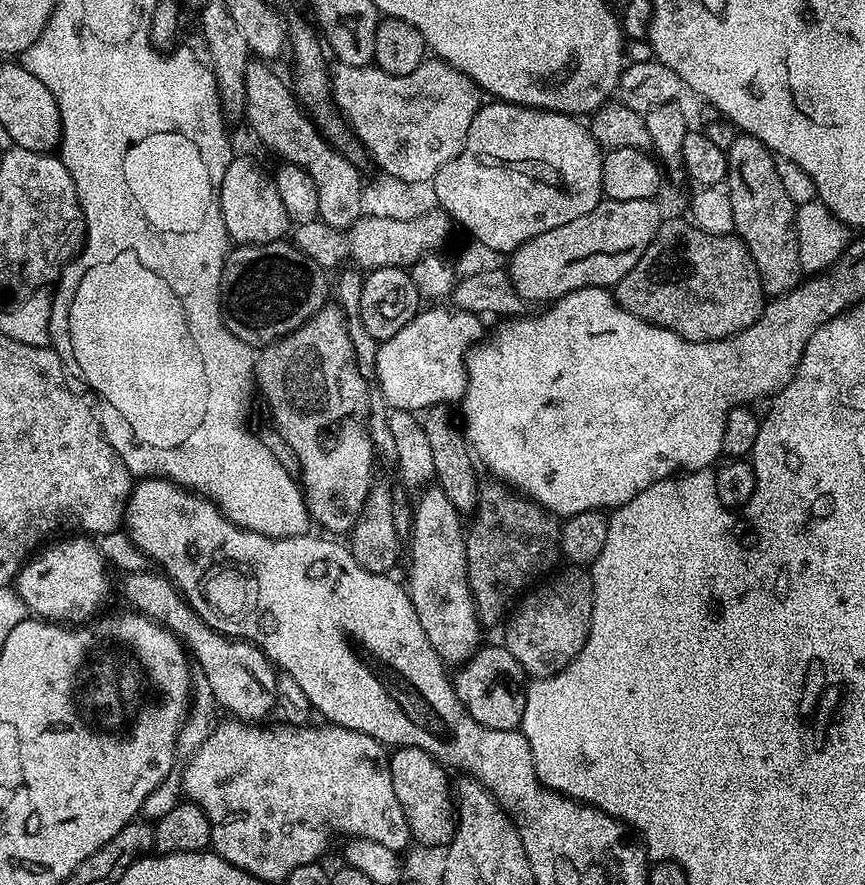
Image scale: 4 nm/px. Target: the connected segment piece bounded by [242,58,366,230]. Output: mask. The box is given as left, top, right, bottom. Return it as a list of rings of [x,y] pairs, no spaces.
[[[259,58],[249,59],[244,75],[245,98],[243,119],[248,119],[252,132],[268,148],[273,148],[281,161],[298,164],[314,178],[318,189],[319,219],[337,230],[347,230],[361,219],[366,208],[366,186],[360,182],[360,172],[347,160],[341,149],[328,144],[312,125],[313,117],[302,107],[289,81],[272,69],[271,63]]]

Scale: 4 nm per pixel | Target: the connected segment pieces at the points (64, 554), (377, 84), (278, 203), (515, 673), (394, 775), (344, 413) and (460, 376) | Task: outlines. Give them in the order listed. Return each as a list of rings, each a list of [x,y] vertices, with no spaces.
[[[83,535],[60,539],[64,540],[49,543],[25,563],[14,587],[26,602],[29,613],[49,622],[84,622],[97,615],[96,607],[104,600],[108,588],[108,576],[104,573],[106,561],[97,545]]]
[[[435,58],[425,59],[424,63],[418,66],[418,70],[414,70],[405,76],[395,76],[394,74],[386,74],[382,69],[375,66],[350,66],[339,62],[333,63],[330,68],[331,79],[331,103],[334,105],[335,111],[341,112],[348,119],[351,135],[355,136],[359,147],[365,148],[372,155],[372,160],[385,172],[385,177],[393,176],[396,180],[401,180],[401,185],[407,184],[423,184],[431,181],[435,177],[436,171],[446,162],[450,162],[464,148],[464,139],[468,133],[470,122],[474,118],[474,114],[482,106],[482,93],[476,84],[473,83],[468,76],[459,72],[456,68],[451,68],[445,60]]]
[[[237,155],[226,166],[226,174],[222,174],[220,187],[220,209],[222,222],[228,231],[228,239],[236,246],[256,244],[275,244],[283,241],[290,232],[290,221],[286,214],[286,206],[282,206],[282,198],[278,198],[278,190],[273,177],[246,157]]]
[[[498,646],[498,648],[481,647],[472,656],[472,659],[467,661],[457,672],[460,673],[457,676],[455,673],[454,676],[456,697],[460,699],[464,709],[474,718],[474,722],[478,722],[484,728],[490,730],[510,732],[520,728],[520,723],[524,717],[524,707],[526,706],[526,675],[510,650],[505,646]]]
[[[403,746],[397,747],[391,753],[388,765],[390,766],[390,778],[394,782],[394,798],[398,802],[398,806],[402,806],[402,814],[406,818],[408,829],[412,832],[412,840],[417,845],[424,845],[426,847],[442,847],[451,844],[452,835],[456,833],[456,810],[454,807],[454,792],[450,787],[450,780],[448,784],[447,774],[449,775],[449,773],[446,771],[445,765],[441,764],[439,760],[435,760],[426,750],[422,750],[421,748],[405,748]]]
[[[328,302],[319,308],[298,330],[274,343],[261,347],[256,358],[254,384],[264,395],[272,411],[271,423],[282,434],[296,456],[298,480],[302,485],[308,514],[325,528],[328,534],[351,533],[361,519],[364,507],[369,503],[372,491],[372,460],[374,449],[368,433],[370,411],[369,377],[360,373],[354,354],[354,342],[350,342],[348,320],[339,303]]]
[[[444,306],[418,312],[393,338],[381,341],[377,347],[378,390],[395,411],[415,413],[434,405],[454,404],[468,389],[467,356],[482,340],[483,319],[472,312],[440,307]]]

